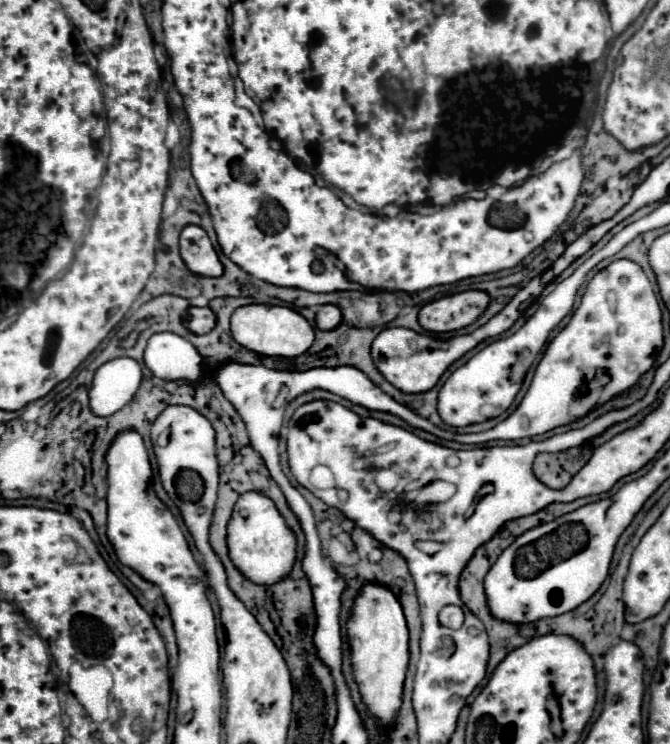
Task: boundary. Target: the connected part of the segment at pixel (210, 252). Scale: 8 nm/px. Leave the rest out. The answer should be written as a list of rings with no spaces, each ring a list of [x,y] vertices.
[[[186,225],[180,233],[180,255],[186,267],[204,277],[220,277],[222,263],[206,235],[206,231],[198,225]]]

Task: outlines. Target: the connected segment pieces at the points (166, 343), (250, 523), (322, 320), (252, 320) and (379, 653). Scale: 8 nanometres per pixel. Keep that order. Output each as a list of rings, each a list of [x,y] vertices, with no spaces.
[[[154,333],[144,351],[146,367],[160,379],[192,381],[202,379],[202,359],[194,345],[176,333]]]
[[[249,491],[243,494],[234,505],[234,513],[238,503],[243,505],[243,513],[232,515],[230,521],[235,521],[235,528],[231,528],[231,540],[234,545],[228,545],[230,559],[238,569],[242,569],[244,577],[250,577],[256,585],[274,585],[274,581],[282,581],[286,573],[294,567],[296,561],[296,535],[294,531],[286,525],[284,517],[276,509],[274,501],[266,497],[264,493]]]
[[[322,305],[316,313],[316,325],[318,329],[336,329],[342,323],[342,313],[336,305]]]
[[[244,305],[234,311],[230,325],[232,325],[232,337],[242,347],[268,357],[298,357],[315,340],[314,327],[298,311],[290,307]]]
[[[372,583],[362,587],[348,621],[348,637],[354,675],[364,703],[384,721],[384,725],[394,725],[394,717],[402,703],[402,685],[408,667],[408,627],[402,607],[390,589]]]

